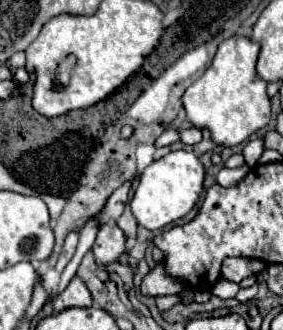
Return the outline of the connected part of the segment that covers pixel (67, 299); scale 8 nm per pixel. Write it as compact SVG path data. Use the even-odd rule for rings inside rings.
M78 275L72 277L70 285L54 299L56 313L62 309L68 309L68 307L90 307L90 305L92 305L92 295Z

